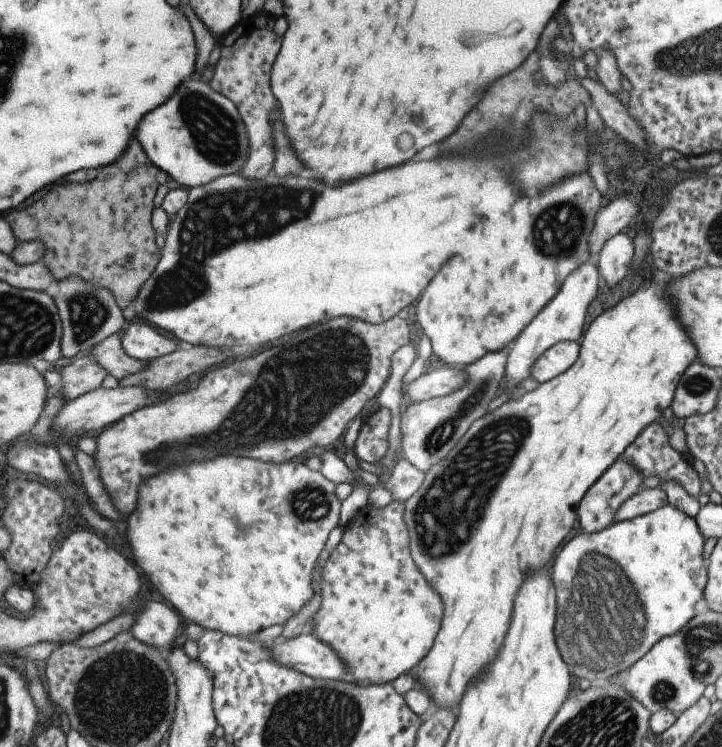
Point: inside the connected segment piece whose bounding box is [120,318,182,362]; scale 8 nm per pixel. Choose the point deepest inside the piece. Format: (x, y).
(139, 340)

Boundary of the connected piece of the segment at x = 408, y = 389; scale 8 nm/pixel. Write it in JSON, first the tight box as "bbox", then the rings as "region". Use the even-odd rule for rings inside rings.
{"bbox":[400,366,467,404],"region":[[[461,366],[439,368],[421,373],[411,382],[400,386],[400,394],[404,404],[417,403],[439,396],[447,396],[467,384],[467,376]]]}

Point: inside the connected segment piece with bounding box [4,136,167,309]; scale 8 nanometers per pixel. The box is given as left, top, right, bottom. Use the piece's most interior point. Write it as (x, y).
(104, 236)

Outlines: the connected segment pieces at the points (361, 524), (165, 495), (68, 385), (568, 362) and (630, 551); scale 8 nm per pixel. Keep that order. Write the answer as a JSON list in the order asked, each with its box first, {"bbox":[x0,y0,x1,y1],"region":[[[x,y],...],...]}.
[{"bbox":[310,500,443,687],"region":[[[392,500],[381,508],[370,505],[359,508],[357,516],[343,527],[339,543],[325,560],[317,585],[321,602],[311,618],[310,632],[339,656],[347,668],[349,682],[360,687],[391,683],[407,670],[413,670],[431,648],[439,630],[443,604],[409,556],[401,502]]]},{"bbox":[125,456,340,637],"region":[[[215,456],[209,462],[191,462],[181,468],[165,470],[163,474],[149,476],[137,486],[137,504],[134,512],[125,517],[125,538],[129,544],[133,560],[141,568],[149,582],[159,594],[167,600],[174,610],[189,622],[194,622],[204,630],[219,631],[226,635],[247,637],[263,628],[282,625],[297,614],[314,595],[311,586],[311,572],[319,552],[325,546],[329,532],[338,526],[340,501],[335,497],[335,486],[319,471],[310,470],[303,459],[290,459],[279,464],[251,457],[235,458],[235,456]]]},{"bbox":[59,356,107,401],"region":[[[83,356],[75,358],[73,362],[65,364],[61,368],[59,376],[61,382],[59,394],[63,400],[68,401],[86,392],[95,390],[101,386],[101,380],[107,375],[105,368],[101,368],[93,356]]]},{"bbox":[531,341,579,383],"region":[[[576,341],[555,342],[547,350],[543,350],[535,362],[531,362],[531,376],[543,383],[563,374],[575,362],[579,347]]]},{"bbox":[551,505,706,680],"region":[[[666,505],[651,513],[613,522],[599,532],[579,534],[559,548],[551,566],[557,590],[555,640],[563,662],[571,666],[575,678],[607,680],[640,660],[655,642],[676,634],[690,622],[706,584],[705,541],[693,517]]]}]

